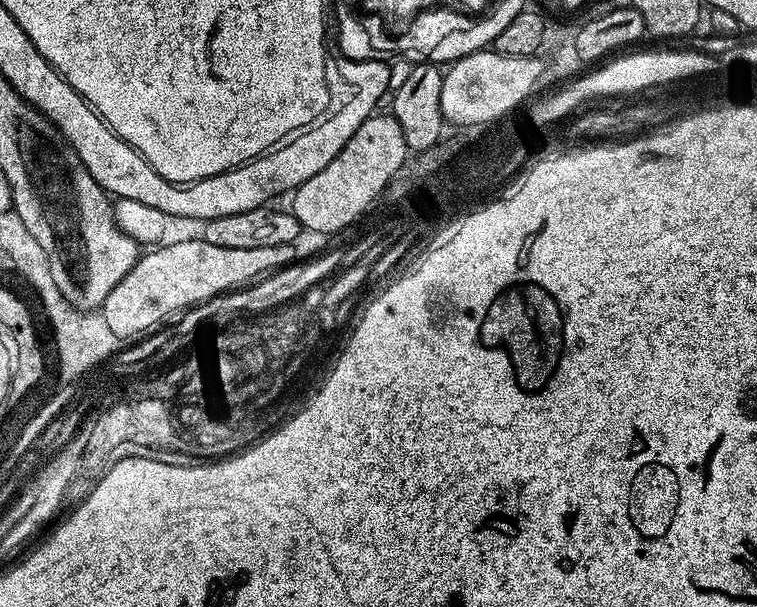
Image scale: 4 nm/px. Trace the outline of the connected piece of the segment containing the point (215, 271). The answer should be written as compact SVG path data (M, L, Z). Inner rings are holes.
M304 230L297 240L286 246L258 246L258 250L230 250L227 246L210 246L210 242L203 239L145 251L126 278L122 278L122 282L118 282L118 286L106 294L102 319L116 340L128 342L143 337L175 312L176 316L215 296L240 289L242 280L253 285L263 281L263 276L271 277L274 266L284 270L288 268L287 264L295 260L304 262L315 257L327 240L330 240L329 233Z

